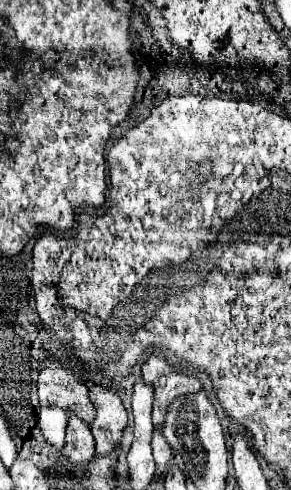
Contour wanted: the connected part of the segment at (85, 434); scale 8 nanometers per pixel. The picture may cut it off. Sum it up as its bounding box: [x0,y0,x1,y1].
[64,417,94,465]

